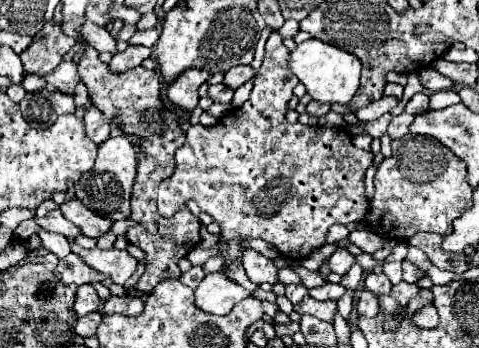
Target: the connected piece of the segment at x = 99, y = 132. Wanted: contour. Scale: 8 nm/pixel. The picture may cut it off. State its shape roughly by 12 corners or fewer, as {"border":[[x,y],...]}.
{"border":[[98,108],[84,114],[88,138],[102,144],[110,136],[110,122]]}

